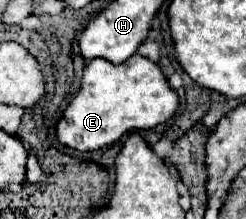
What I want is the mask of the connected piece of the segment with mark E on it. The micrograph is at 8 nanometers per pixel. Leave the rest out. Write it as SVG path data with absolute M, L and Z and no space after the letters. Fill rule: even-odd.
M135 53L121 65L93 59L85 65L81 89L65 109L63 119L57 123L57 137L71 149L95 151L113 145L131 131L151 129L169 121L177 109L179 95L169 87L161 67L149 57Z

